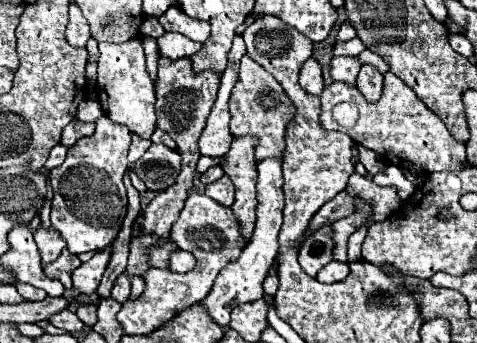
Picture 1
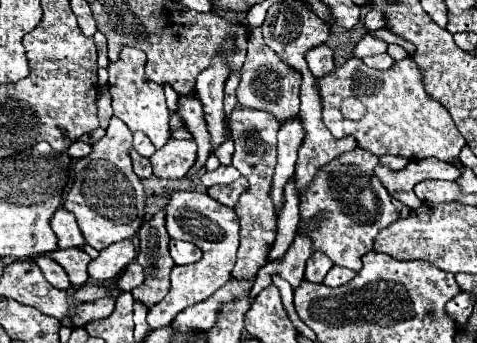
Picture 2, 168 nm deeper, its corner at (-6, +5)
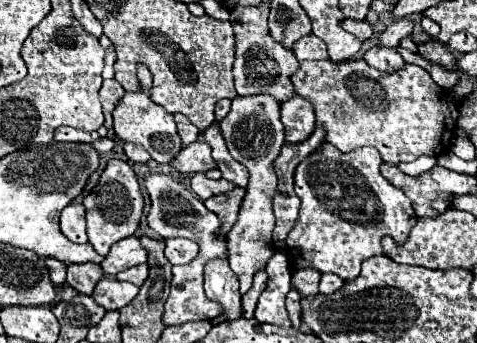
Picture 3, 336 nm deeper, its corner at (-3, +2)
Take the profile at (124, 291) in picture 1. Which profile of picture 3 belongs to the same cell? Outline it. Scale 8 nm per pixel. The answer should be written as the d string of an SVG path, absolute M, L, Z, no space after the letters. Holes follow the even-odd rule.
M139 264L139 266L133 266L133 268L127 268L123 272L117 274L119 280L127 280L127 282L133 282L137 286L141 286L149 276L149 266L147 264Z

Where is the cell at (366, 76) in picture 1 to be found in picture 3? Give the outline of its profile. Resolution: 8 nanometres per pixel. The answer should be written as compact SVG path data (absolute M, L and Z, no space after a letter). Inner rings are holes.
M379 46L367 50L363 60L369 66L377 68L379 72L395 72L397 68L403 68L403 64L405 64L405 60L399 56L397 48L379 48Z

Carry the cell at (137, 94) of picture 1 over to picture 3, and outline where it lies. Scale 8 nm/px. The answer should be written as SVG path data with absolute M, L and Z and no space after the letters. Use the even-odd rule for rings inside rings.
M139 64L139 82L141 82L141 92L135 92L135 94L127 92L127 94L121 98L121 102L119 102L119 106L115 108L115 112L113 112L113 120L115 120L113 128L115 128L115 134L117 134L123 142L141 144L141 146L151 154L151 158L153 158L155 162L167 164L167 162L171 162L171 160L177 156L177 152L183 148L181 138L179 138L179 134L177 134L177 126L175 126L173 116L171 116L169 112L165 112L161 106L157 106L157 104L151 102L151 98L149 98L151 74L149 74L149 70L147 70L143 64Z

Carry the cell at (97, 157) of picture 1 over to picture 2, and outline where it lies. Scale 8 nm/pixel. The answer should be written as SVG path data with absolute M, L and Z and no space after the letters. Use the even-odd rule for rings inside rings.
M112 117L106 135L92 145L92 151L86 157L74 161L76 181L72 183L62 209L74 213L86 243L98 251L110 243L130 239L142 225L144 189L132 171L132 149L132 131L118 117Z

